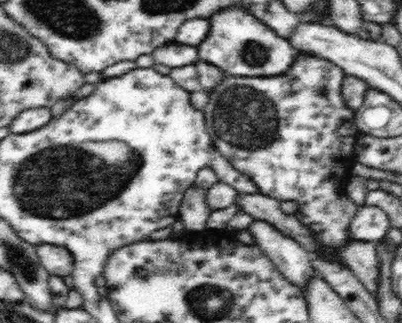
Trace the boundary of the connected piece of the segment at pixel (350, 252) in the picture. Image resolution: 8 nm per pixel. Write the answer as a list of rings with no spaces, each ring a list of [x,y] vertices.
[[[350,240],[336,248],[336,257],[348,267],[373,294],[378,290],[379,260],[375,243]]]

